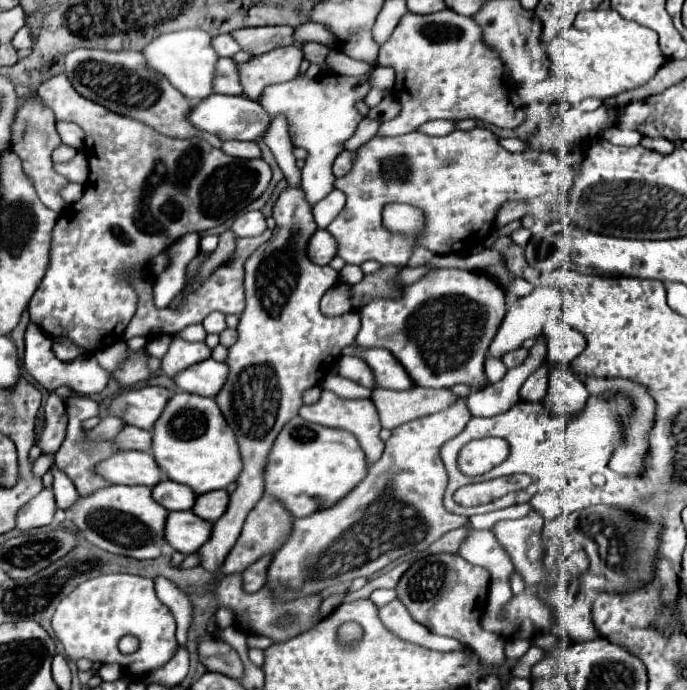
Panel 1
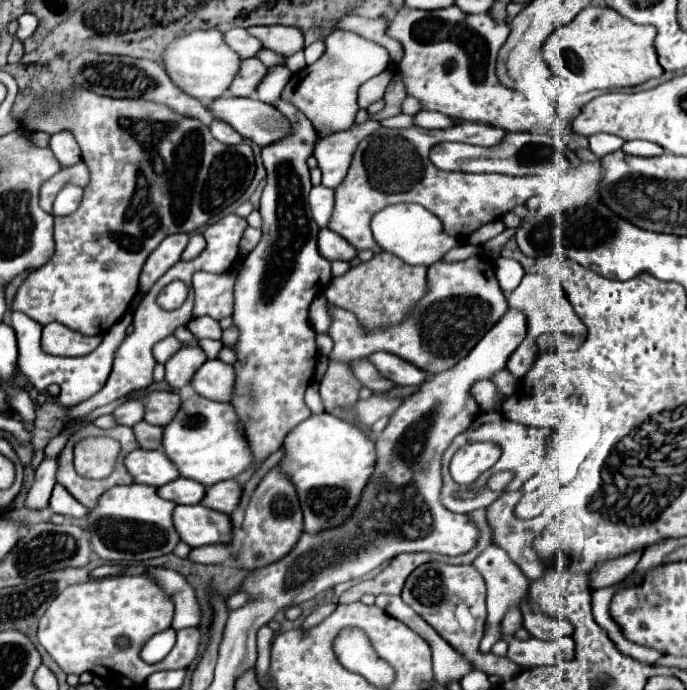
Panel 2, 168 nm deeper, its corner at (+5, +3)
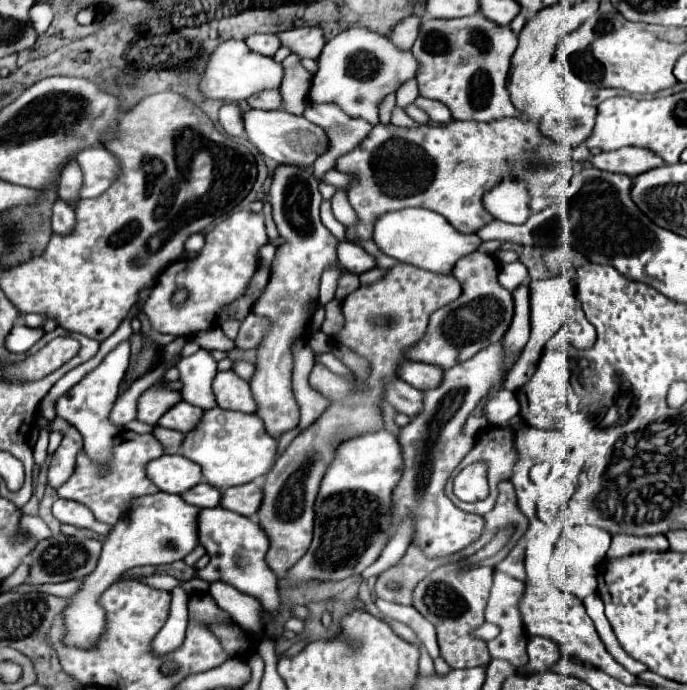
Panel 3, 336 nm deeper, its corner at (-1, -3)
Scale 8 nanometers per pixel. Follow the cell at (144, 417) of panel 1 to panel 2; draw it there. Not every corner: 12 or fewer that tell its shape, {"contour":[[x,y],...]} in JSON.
{"contour":[[149,392],[145,420],[167,426],[181,408],[175,392]]}

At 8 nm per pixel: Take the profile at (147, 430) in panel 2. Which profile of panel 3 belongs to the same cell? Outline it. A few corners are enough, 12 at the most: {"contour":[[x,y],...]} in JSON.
{"contour":[[155,426],[151,432],[165,454],[179,454],[183,434]]}

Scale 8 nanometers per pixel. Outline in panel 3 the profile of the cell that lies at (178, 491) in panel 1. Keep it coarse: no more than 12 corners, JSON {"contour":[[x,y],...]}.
{"contour":[[205,482],[183,492],[187,504],[215,508],[221,490]]}

